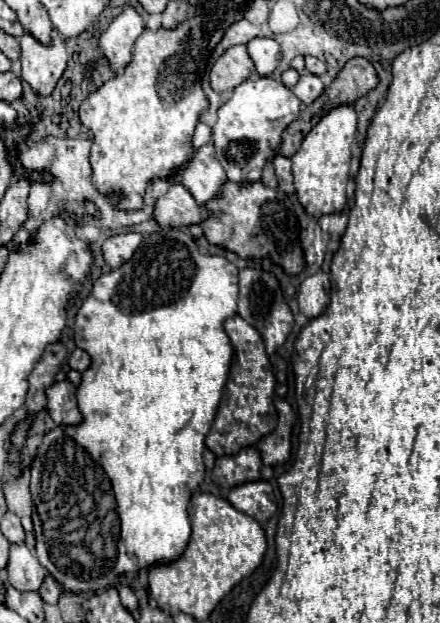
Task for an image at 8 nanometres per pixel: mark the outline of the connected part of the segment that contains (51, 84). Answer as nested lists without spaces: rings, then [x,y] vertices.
[[[53,31],[51,45],[39,45],[31,35],[25,33],[21,37],[21,65],[21,79],[31,85],[33,93],[43,97],[51,95],[67,65],[65,43],[61,41],[59,33]]]

